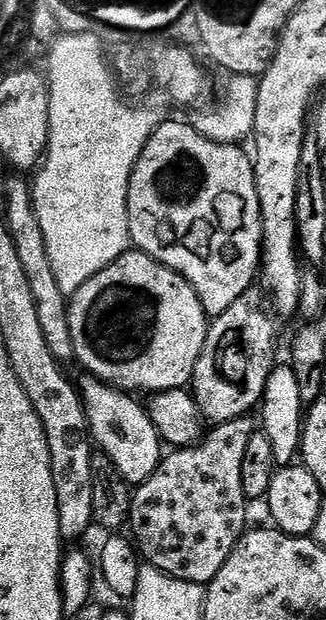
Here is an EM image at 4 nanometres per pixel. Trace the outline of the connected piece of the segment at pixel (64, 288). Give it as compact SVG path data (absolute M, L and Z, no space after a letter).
M64 33L56 36L51 41L47 50L47 69L45 76L47 78L47 90L49 91L49 139L47 140L47 151L43 155L41 168L33 177L33 201L37 206L41 231L44 233L45 247L48 249L49 263L52 264L53 275L56 276L57 283L63 294L70 295L75 293L93 275L97 275L105 267L112 265L121 254L128 252L132 248L131 232L129 231L129 219L127 218L127 196L129 195L129 183L131 182L131 173L135 169L137 159L141 151L147 145L147 140L155 132L160 124L161 117L155 113L150 113L147 109L130 109L125 102L119 101L115 94L117 90L117 81L109 68L109 61L103 58L103 45L99 42L99 33L69 34Z

